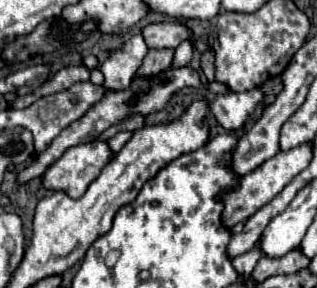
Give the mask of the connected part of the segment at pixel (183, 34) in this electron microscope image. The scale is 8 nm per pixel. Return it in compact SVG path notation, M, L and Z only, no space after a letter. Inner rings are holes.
M157 22L147 26L147 48L177 48L183 40L191 40L193 32L181 22Z

